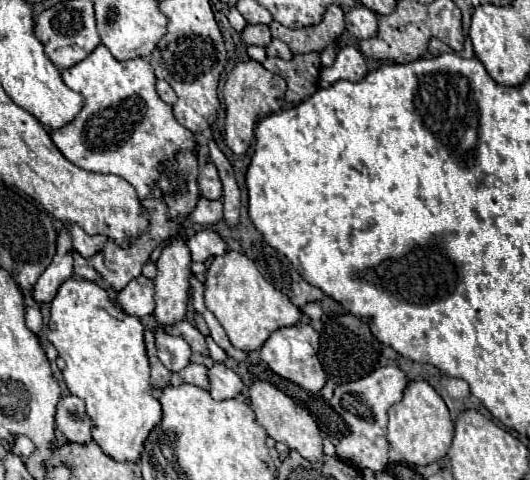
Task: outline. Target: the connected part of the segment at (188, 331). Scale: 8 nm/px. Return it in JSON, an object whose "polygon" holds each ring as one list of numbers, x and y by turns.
{"polygon":[[185,320,177,322,175,326,169,328,169,334,181,336,181,338,191,346,193,352,199,352,201,356,209,356,209,350,207,350,207,344,205,344,203,334,201,334,191,322,185,322]]}

